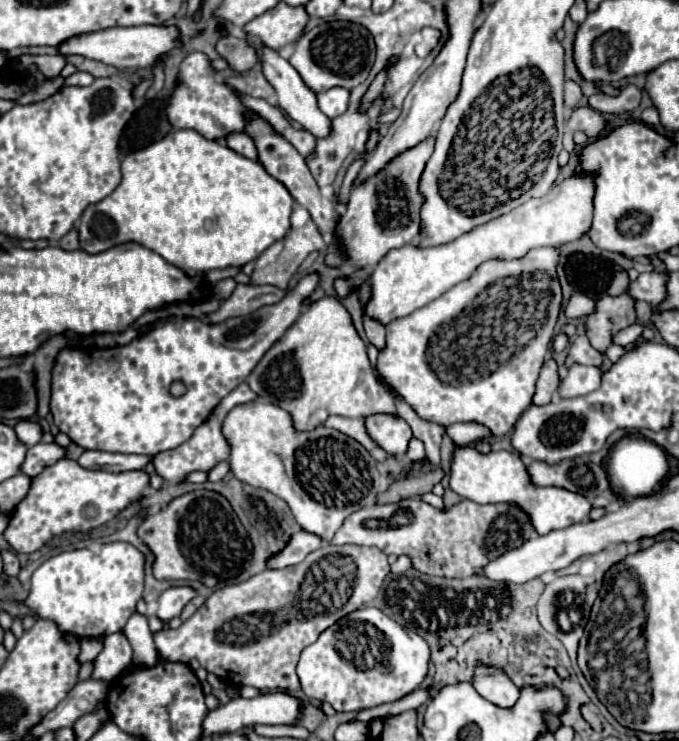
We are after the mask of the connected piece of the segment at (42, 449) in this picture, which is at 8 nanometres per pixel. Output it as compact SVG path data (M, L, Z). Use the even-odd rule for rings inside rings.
M38 442L38 444L34 444L34 446L28 448L26 458L24 458L22 466L20 466L20 472L26 474L26 476L30 476L30 478L34 478L34 476L38 476L46 466L50 466L50 464L54 464L56 460L64 458L64 454L66 454L66 450L60 448L60 446L54 444L54 442L52 442L52 444Z

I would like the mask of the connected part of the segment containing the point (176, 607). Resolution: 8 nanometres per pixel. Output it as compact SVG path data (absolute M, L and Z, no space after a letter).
M172 586L172 588L168 588L168 590L160 596L160 600L158 600L158 612L156 612L156 616L158 616L160 620L164 620L164 622L168 622L168 620L180 616L182 608L184 608L196 594L198 594L198 592L196 592L194 588L190 588L190 586Z

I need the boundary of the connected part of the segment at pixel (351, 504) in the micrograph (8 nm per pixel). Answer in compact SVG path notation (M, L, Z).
M260 398L234 406L222 422L222 434L230 446L230 456L228 456L230 472L240 482L246 482L256 488L264 488L276 494L278 498L282 498L290 506L300 528L320 536L324 542L330 542L334 538L336 530L352 512L364 506L374 506L374 500L382 490L382 476L378 474L376 460L370 454L370 450L366 450L356 440L342 436L342 432L326 426L318 426L310 432L296 432L290 414L286 410L268 404Z

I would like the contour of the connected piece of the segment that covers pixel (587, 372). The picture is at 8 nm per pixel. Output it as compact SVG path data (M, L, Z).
M574 364L568 370L568 376L562 380L558 392L562 398L572 398L572 396L582 396L598 390L602 384L602 370L598 366L584 366L584 364Z

